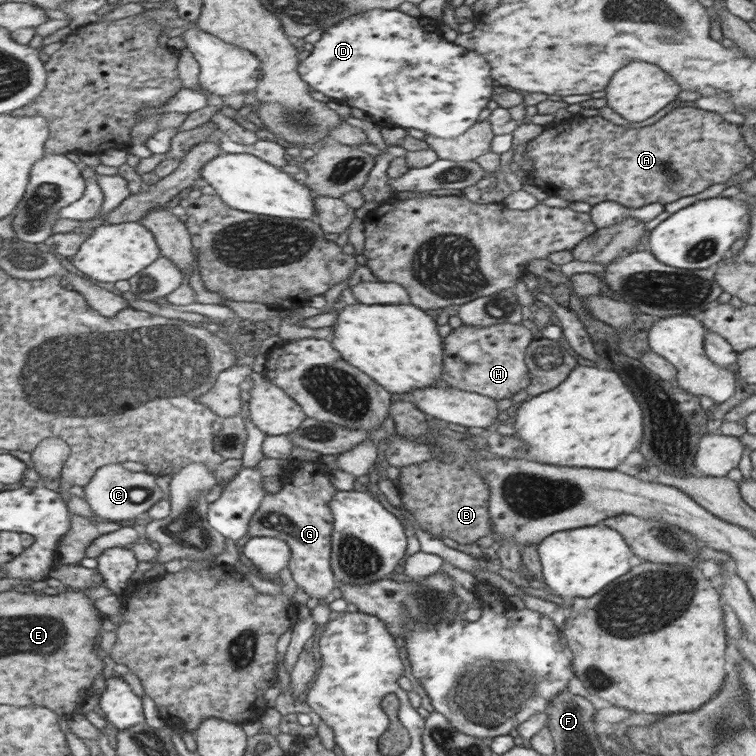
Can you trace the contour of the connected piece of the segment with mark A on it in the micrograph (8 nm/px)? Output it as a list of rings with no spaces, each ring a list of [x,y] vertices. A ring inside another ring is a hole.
[[[688,104],[669,111],[649,126],[629,129],[614,125],[599,114],[593,117],[574,114],[568,119],[547,125],[538,136],[525,143],[524,150],[524,157],[532,162],[527,180],[545,192],[549,192],[549,188],[553,192],[567,190],[569,199],[573,192],[577,194],[575,186],[565,186],[563,180],[557,182],[553,174],[549,180],[549,144],[553,138],[559,138],[559,142],[565,146],[567,142],[573,142],[573,158],[575,152],[587,152],[583,148],[589,148],[589,154],[585,156],[587,164],[589,160],[597,162],[593,166],[587,166],[587,174],[591,174],[593,169],[593,172],[605,172],[605,178],[613,176],[609,184],[617,182],[617,186],[607,186],[607,192],[615,192],[615,196],[631,194],[631,202],[617,202],[627,208],[639,208],[651,203],[665,205],[681,196],[697,194],[711,184],[721,184],[731,176],[739,174],[750,166],[754,159],[738,125],[723,120],[719,113],[699,110]]]

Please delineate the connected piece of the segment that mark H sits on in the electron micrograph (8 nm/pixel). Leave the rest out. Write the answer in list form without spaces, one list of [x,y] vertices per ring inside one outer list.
[[[500,323],[487,327],[460,325],[445,338],[442,379],[450,388],[470,391],[499,401],[509,399],[529,384],[523,354],[531,342],[531,332],[520,324]]]

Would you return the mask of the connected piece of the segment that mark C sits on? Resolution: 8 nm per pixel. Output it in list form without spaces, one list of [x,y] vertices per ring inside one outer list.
[[[121,463],[103,466],[84,488],[84,499],[95,514],[107,521],[135,520],[139,514],[148,510],[159,500],[165,498],[157,485],[157,478],[148,470],[133,472],[123,468]]]

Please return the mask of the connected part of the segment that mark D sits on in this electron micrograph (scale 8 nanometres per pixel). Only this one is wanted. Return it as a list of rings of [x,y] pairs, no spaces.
[[[371,9],[369,12],[357,14],[357,16],[349,16],[345,20],[341,20],[333,24],[333,26],[324,29],[319,40],[312,44],[311,54],[302,62],[299,62],[300,79],[309,86],[310,91],[317,90],[317,92],[321,92],[328,98],[341,101],[349,107],[359,108],[379,127],[416,128],[424,132],[425,135],[429,134],[445,139],[458,137],[461,133],[465,133],[467,129],[471,128],[471,125],[475,124],[475,118],[479,116],[479,112],[489,102],[493,80],[489,78],[489,63],[474,51],[466,50],[465,47],[459,48],[455,43],[445,42],[439,36],[437,23],[438,21],[431,17],[413,17],[399,12],[397,9]]]

